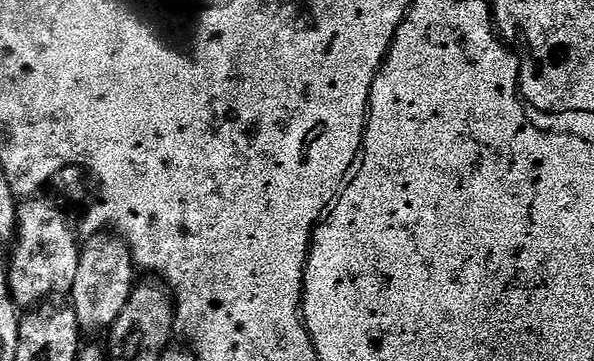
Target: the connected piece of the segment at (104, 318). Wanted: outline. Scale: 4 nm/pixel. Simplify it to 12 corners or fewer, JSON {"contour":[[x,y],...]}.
{"contour":[[115,233],[80,247],[70,306],[81,332],[118,321],[134,286]]}

